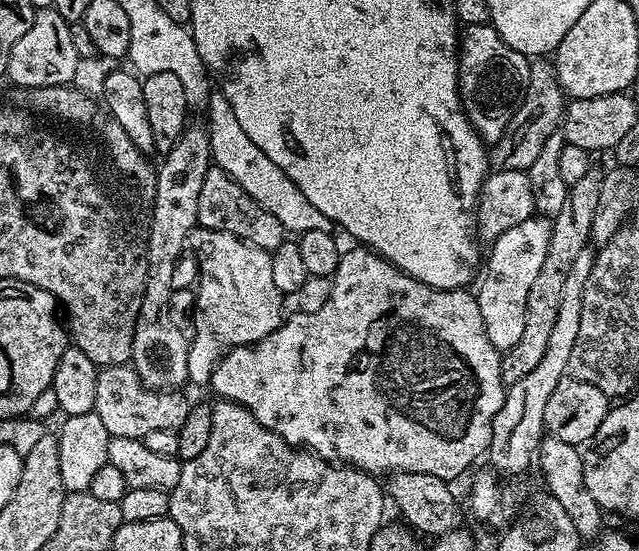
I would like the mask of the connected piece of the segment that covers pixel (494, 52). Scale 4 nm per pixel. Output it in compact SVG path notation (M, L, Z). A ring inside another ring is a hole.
M468 25L458 43L458 90L462 108L483 142L499 141L510 126L512 115L522 104L528 87L531 58L508 47L493 25Z

